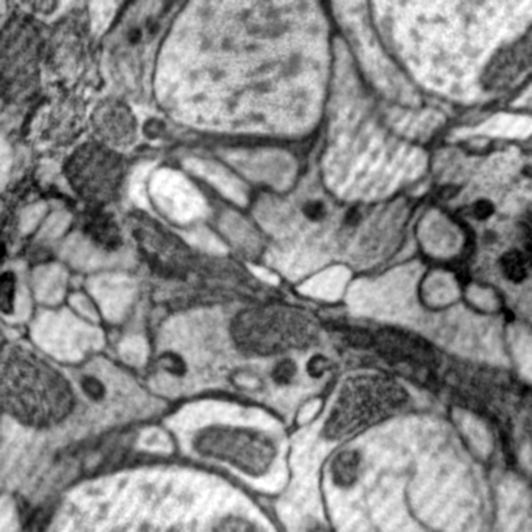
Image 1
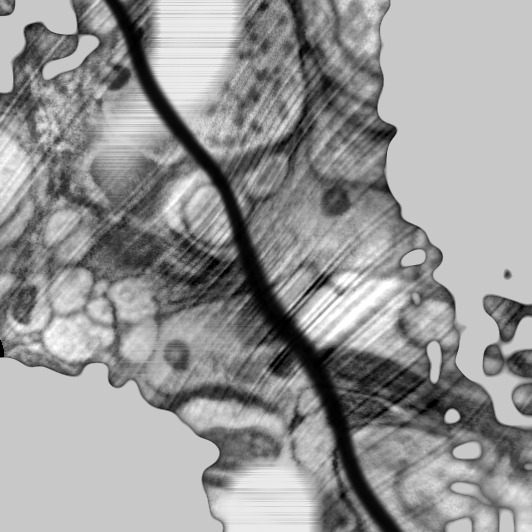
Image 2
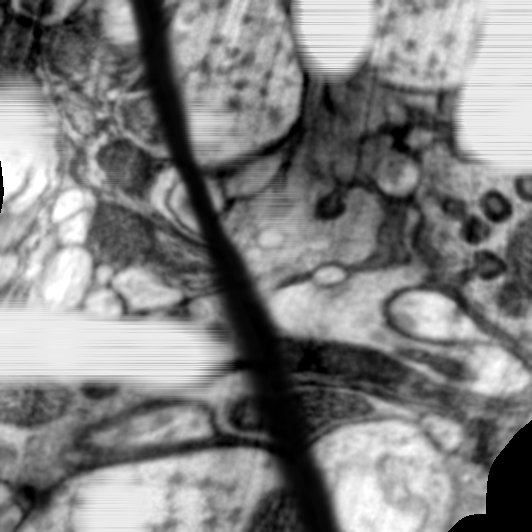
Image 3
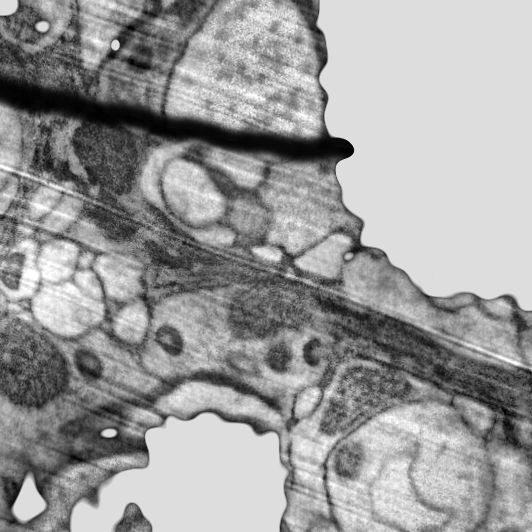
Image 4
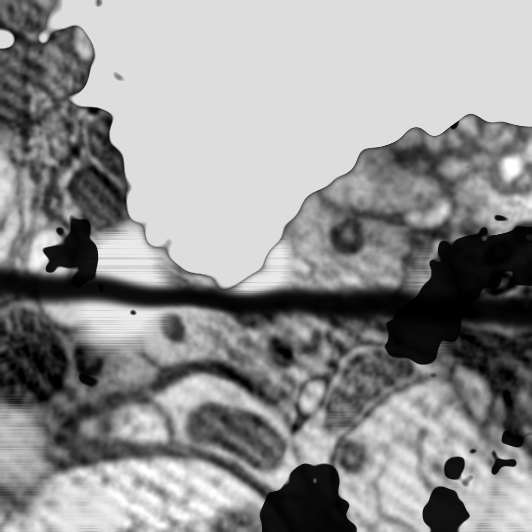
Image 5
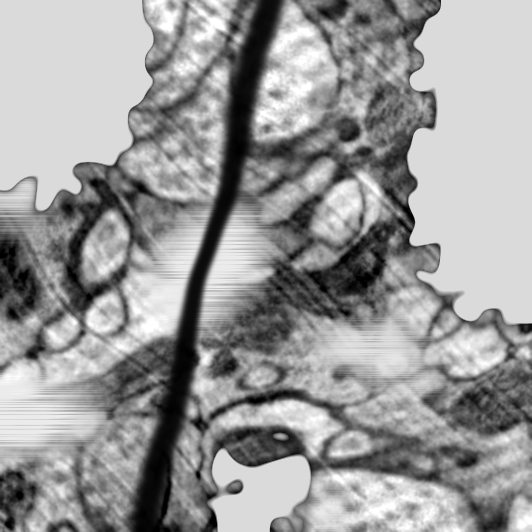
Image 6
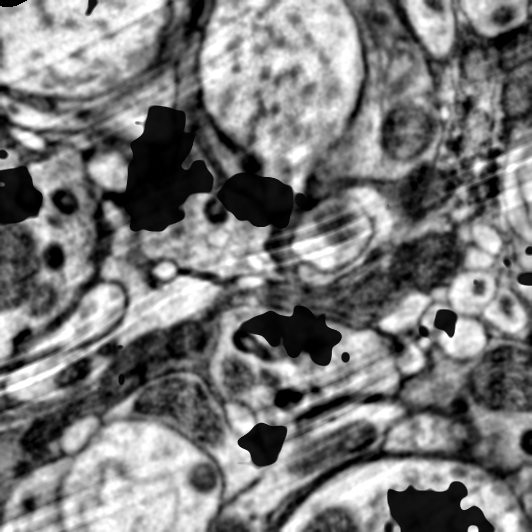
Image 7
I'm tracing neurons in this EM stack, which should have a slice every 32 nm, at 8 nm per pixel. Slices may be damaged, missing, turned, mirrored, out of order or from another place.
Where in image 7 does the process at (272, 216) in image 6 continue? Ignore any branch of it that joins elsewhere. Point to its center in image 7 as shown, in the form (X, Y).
(282, 49)

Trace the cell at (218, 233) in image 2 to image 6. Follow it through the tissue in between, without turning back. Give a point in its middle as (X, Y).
(336, 217)

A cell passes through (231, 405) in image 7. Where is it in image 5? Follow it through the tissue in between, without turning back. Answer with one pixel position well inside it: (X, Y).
(311, 395)

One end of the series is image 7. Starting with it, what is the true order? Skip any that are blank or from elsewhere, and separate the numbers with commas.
7, 3, 5, 2, 4, 1, 6

